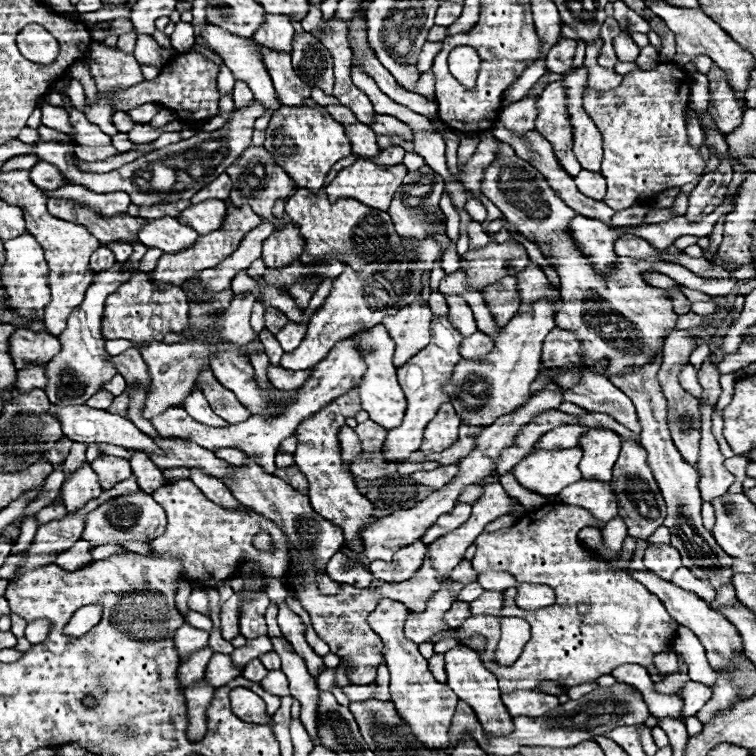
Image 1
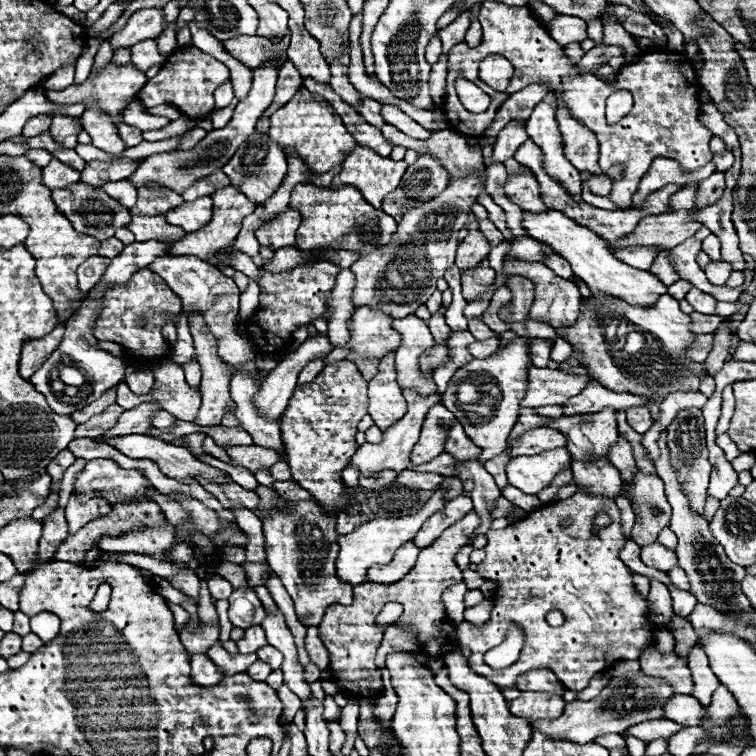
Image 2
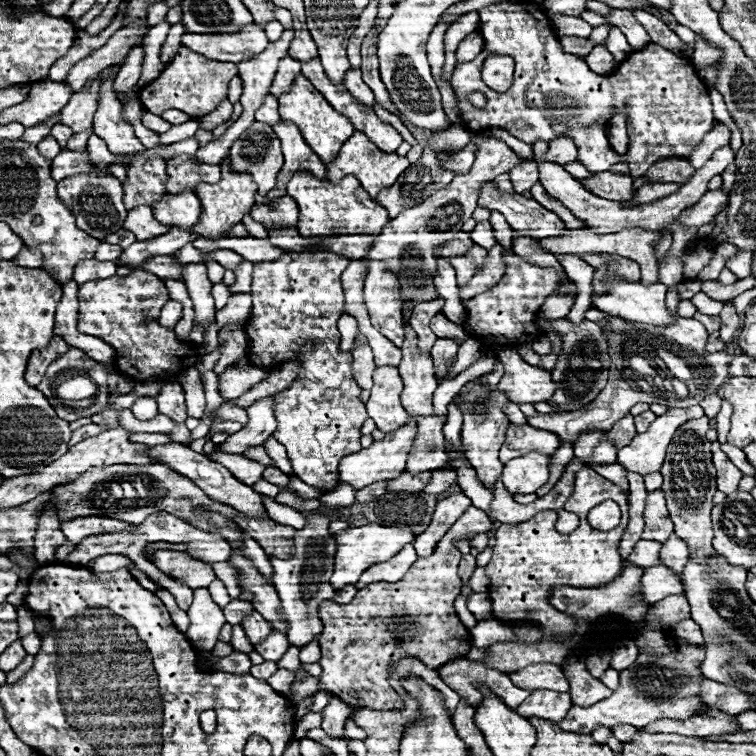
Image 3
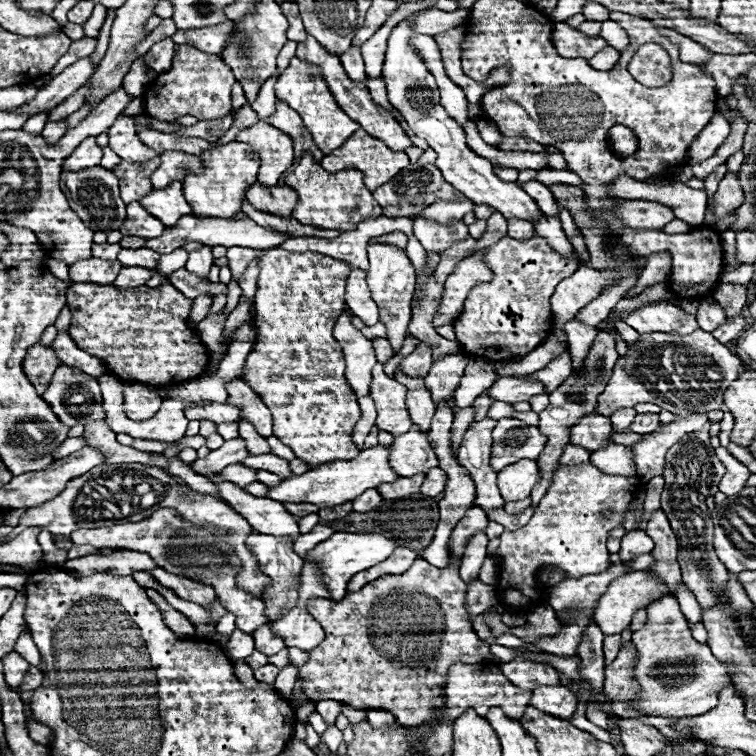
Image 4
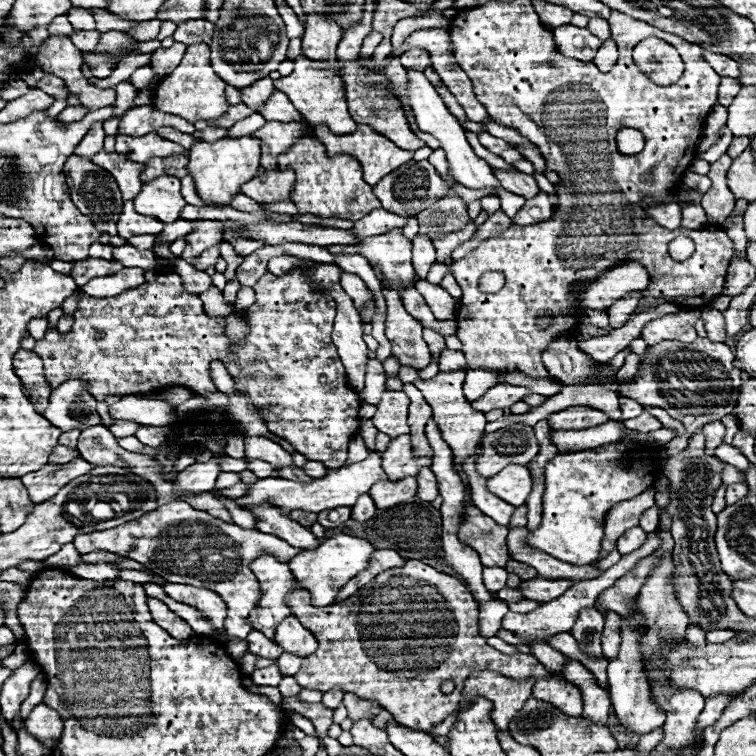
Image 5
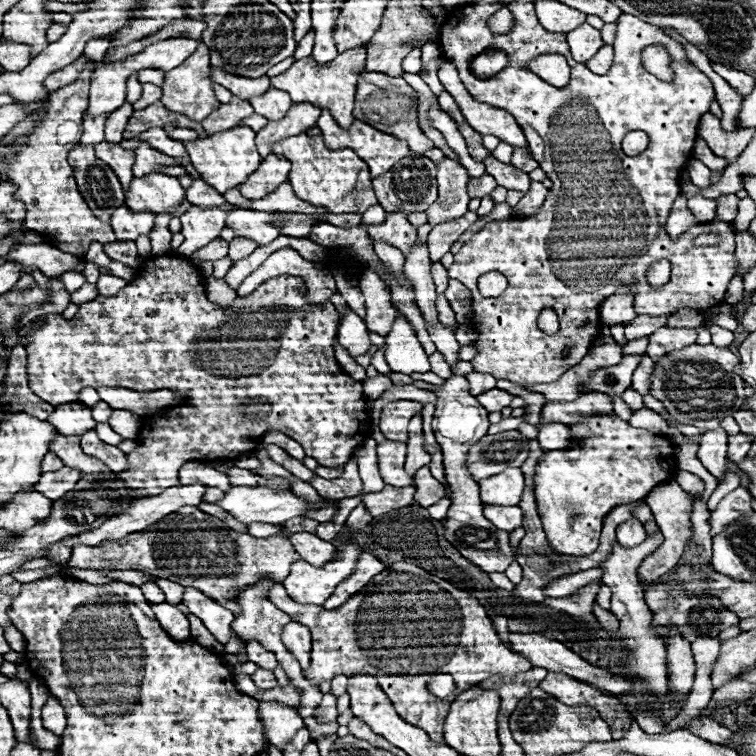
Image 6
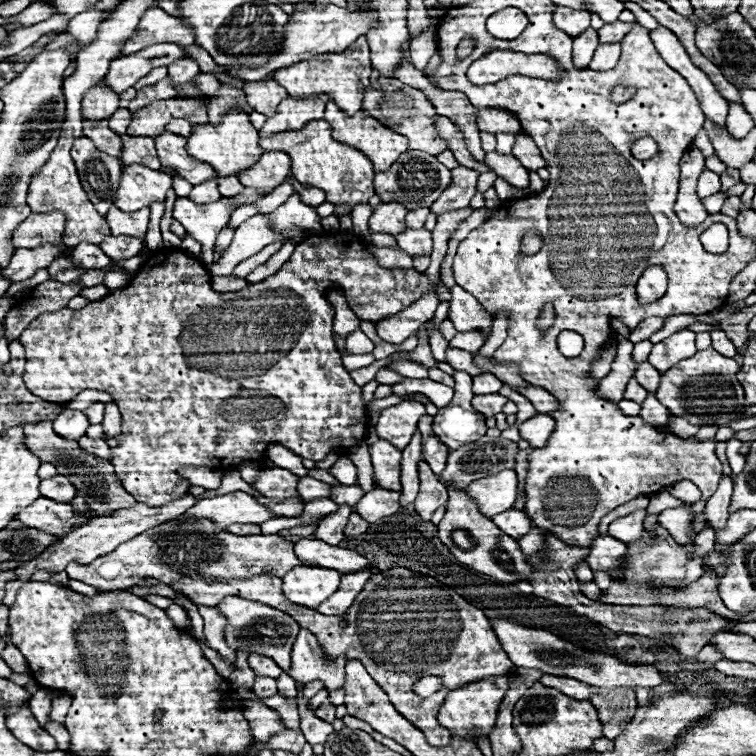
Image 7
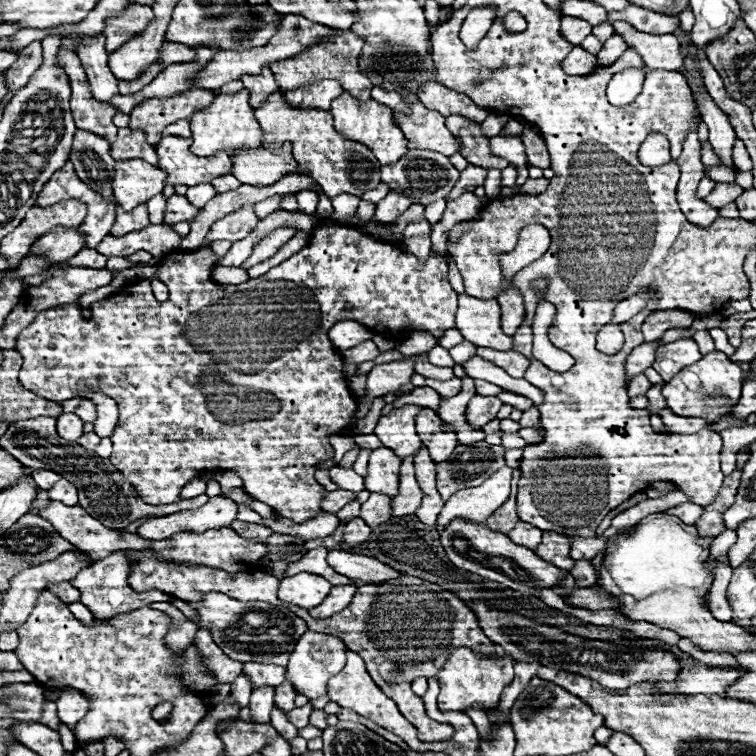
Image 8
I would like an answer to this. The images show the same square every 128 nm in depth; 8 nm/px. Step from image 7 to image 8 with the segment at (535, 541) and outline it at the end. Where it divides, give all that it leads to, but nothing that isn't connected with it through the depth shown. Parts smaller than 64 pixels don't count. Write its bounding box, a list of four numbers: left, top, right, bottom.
[534,532,576,570]

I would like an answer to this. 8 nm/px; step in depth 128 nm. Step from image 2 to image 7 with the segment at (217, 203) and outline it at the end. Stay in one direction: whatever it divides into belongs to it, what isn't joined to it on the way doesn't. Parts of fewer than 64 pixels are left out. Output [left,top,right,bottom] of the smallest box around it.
[186,108,264,178]

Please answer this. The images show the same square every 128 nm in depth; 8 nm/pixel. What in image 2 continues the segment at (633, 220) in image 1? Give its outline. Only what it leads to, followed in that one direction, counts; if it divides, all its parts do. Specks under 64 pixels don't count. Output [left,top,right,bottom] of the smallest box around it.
[622,158,716,250]

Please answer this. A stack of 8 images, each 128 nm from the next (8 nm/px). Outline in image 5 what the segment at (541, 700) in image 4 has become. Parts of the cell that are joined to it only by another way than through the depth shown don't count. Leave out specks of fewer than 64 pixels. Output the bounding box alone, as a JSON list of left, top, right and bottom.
[532,676,582,718]

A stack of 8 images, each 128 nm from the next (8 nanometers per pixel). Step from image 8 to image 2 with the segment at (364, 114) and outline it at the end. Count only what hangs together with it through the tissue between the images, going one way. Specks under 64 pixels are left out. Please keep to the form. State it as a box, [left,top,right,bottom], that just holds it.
[332,146,406,208]

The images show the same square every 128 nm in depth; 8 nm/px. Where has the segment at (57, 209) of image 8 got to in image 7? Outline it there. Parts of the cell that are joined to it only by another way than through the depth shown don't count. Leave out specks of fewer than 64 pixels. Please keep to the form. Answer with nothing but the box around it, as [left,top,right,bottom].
[12,214,64,248]

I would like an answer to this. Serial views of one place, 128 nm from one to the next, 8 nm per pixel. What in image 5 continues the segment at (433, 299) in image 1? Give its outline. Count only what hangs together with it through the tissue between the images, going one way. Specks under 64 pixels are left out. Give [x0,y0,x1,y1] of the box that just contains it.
[414,368,487,484]

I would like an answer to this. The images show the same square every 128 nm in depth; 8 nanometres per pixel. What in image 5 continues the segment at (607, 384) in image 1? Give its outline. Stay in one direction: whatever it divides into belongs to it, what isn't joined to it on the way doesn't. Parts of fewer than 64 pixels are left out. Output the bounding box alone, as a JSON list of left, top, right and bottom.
[472,384,662,432]

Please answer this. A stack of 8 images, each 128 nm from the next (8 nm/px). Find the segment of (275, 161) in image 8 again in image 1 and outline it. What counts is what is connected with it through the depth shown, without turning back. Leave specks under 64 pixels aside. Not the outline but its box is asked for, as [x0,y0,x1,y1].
[262,222,304,270]

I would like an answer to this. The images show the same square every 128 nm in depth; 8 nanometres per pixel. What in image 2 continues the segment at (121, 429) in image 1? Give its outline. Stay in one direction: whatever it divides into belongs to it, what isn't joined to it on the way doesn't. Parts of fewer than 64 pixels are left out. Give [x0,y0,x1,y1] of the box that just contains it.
[106,434,226,482]

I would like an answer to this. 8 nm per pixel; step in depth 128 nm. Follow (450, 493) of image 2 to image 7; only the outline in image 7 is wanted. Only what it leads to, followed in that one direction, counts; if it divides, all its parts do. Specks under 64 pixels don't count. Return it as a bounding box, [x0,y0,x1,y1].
[414,460,448,522]

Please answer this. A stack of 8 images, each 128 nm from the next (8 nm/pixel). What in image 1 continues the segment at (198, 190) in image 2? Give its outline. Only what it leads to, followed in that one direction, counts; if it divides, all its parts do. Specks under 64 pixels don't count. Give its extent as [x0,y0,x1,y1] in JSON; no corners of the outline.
[192,172,232,204]

